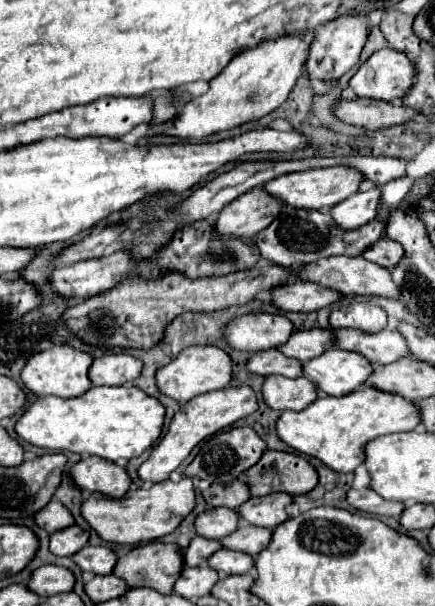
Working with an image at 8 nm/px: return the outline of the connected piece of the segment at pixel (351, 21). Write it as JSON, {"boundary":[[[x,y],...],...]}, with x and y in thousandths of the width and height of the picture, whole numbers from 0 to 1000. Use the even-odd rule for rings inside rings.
{"boundary":[[[807,26],[807,30],[775,30],[770,36],[752,36],[752,43],[733,43],[724,50],[720,66],[710,73],[710,89],[701,99],[701,122],[710,132],[766,135],[779,132],[798,116],[807,116],[825,102],[825,89],[844,66],[844,26]]]}

